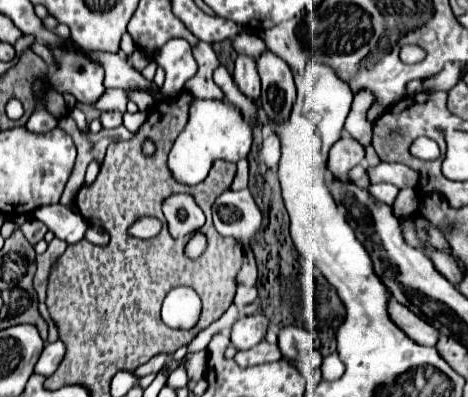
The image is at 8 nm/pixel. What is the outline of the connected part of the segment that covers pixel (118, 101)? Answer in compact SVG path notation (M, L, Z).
M107 90L95 104L95 108L99 108L101 112L117 110L121 114L125 112L125 106L127 106L127 94L123 90Z

